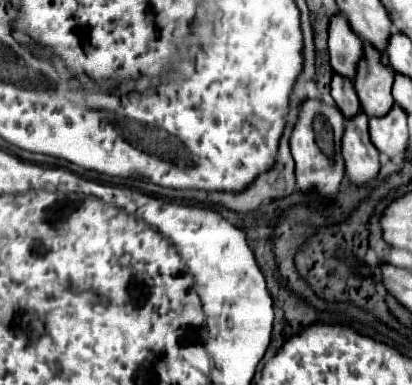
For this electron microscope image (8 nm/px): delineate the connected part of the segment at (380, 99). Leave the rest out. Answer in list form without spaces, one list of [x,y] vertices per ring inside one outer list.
[[[365,45],[365,59],[359,63],[355,75],[355,91],[361,101],[361,111],[367,117],[383,117],[395,103],[391,97],[395,71],[379,57],[371,45]]]

